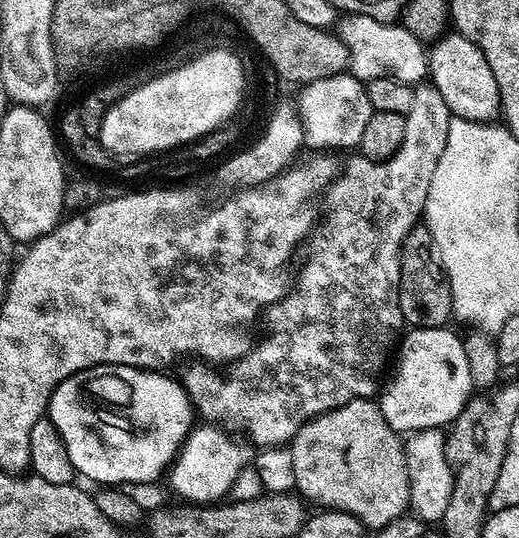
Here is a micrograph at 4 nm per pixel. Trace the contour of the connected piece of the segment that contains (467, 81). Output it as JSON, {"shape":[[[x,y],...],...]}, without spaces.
{"shape":[[[450,30],[431,43],[427,53],[428,76],[434,88],[440,90],[444,102],[457,118],[478,123],[495,121],[501,113],[499,87],[483,51],[461,32]]]}

